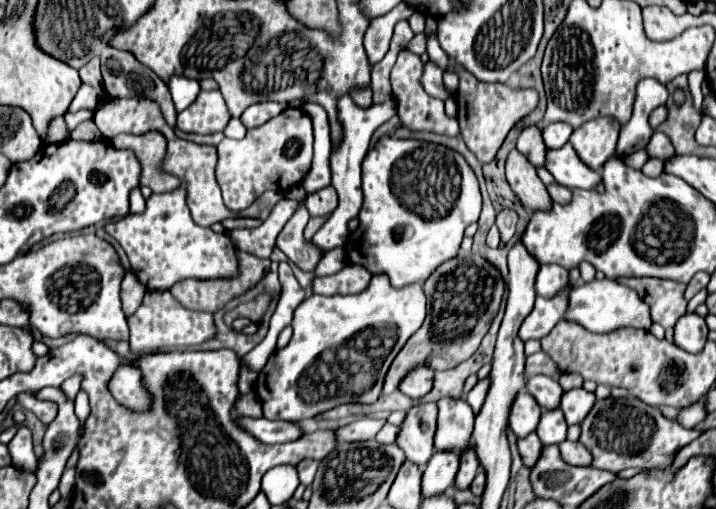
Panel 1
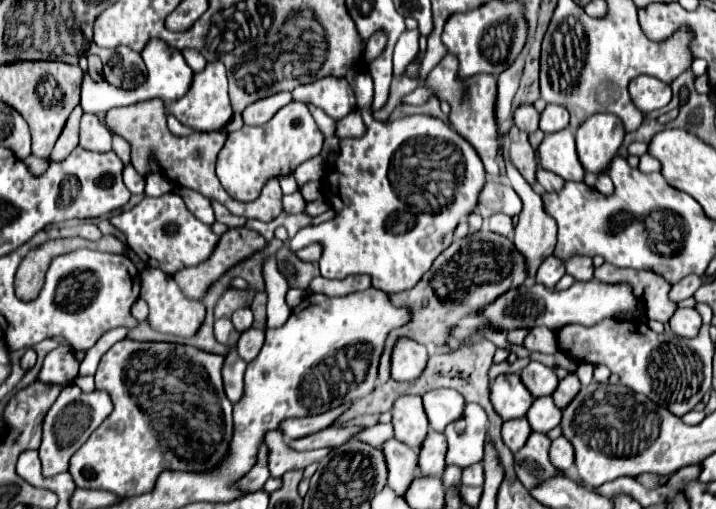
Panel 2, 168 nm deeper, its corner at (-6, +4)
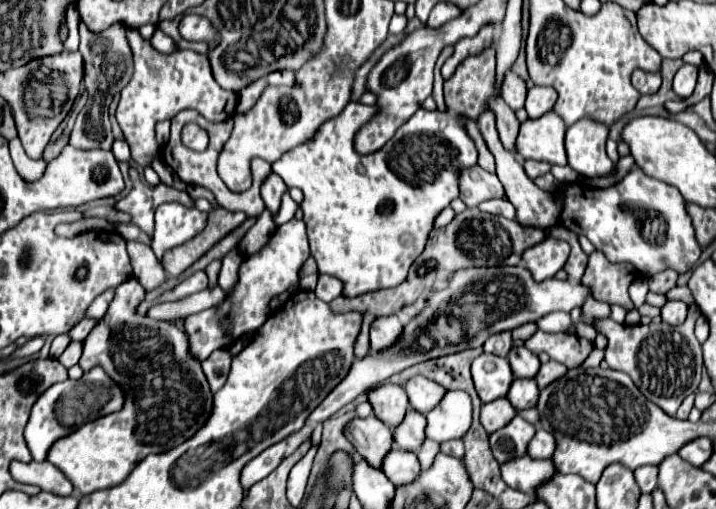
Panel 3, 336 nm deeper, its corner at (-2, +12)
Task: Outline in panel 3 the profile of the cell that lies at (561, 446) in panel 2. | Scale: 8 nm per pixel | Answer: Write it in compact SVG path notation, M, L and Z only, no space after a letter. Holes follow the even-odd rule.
M542 428L536 432L532 442L528 444L528 456L532 458L550 458L554 450L556 450L554 436Z

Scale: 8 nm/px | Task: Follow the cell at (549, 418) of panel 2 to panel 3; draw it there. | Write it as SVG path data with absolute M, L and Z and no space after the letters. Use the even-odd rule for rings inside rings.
M516 378L510 386L510 392L508 392L508 400L512 402L512 406L516 410L528 410L528 408L534 408L536 406L536 400L540 396L540 388L536 384L536 380L520 380Z

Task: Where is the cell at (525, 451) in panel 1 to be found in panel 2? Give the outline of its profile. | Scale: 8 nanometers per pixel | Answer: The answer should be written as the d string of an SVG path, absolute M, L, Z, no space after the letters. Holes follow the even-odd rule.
M526 418L508 420L508 422L504 422L504 426L502 426L502 440L504 440L504 444L506 444L512 452L516 452L516 450L520 450L520 448L524 446L524 442L526 442L526 438L528 438L530 432L532 432L532 428L528 426Z

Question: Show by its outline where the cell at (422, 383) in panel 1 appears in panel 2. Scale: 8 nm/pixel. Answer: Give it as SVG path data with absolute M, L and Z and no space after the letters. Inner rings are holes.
M398 338L396 346L392 348L392 362L390 362L390 374L394 380L414 380L424 370L424 364L428 362L428 350L410 340L410 338Z

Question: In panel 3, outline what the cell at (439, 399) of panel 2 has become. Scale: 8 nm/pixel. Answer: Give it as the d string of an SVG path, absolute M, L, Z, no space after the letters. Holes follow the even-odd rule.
M424 376L410 378L404 388L406 388L412 410L420 414L426 414L428 410L436 408L436 404L440 404L440 398L444 398L444 392L446 392L446 388L440 388L440 384Z

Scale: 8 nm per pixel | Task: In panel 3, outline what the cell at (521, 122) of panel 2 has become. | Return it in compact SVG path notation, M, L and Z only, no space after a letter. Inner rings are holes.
M508 72L502 84L502 100L516 112L524 108L524 96L526 96L526 82L518 78L514 72Z

